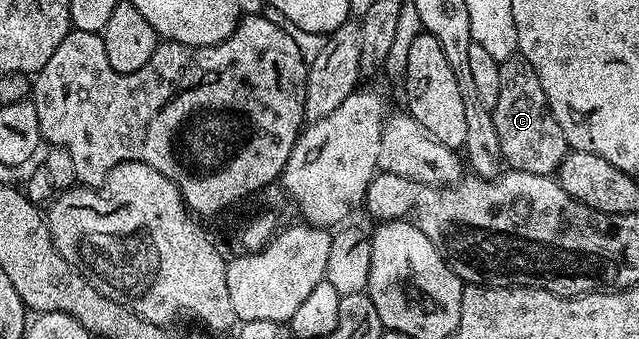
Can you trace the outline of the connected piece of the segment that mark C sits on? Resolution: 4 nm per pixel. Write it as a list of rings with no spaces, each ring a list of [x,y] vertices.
[[[520,56],[508,58],[501,63],[499,72],[499,100],[493,109],[495,132],[499,132],[501,157],[514,170],[556,175],[561,161],[571,147],[563,136],[563,128],[555,124],[551,116],[547,96],[543,96],[543,84],[531,64]]]

